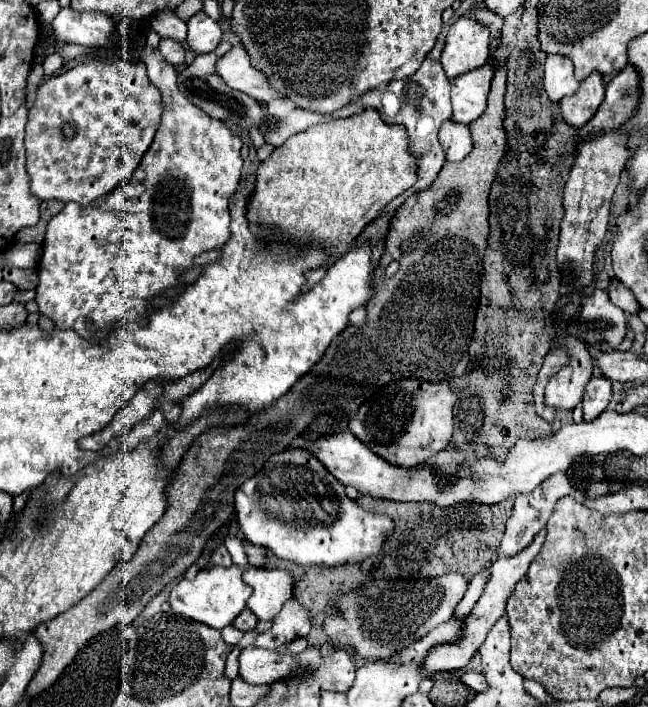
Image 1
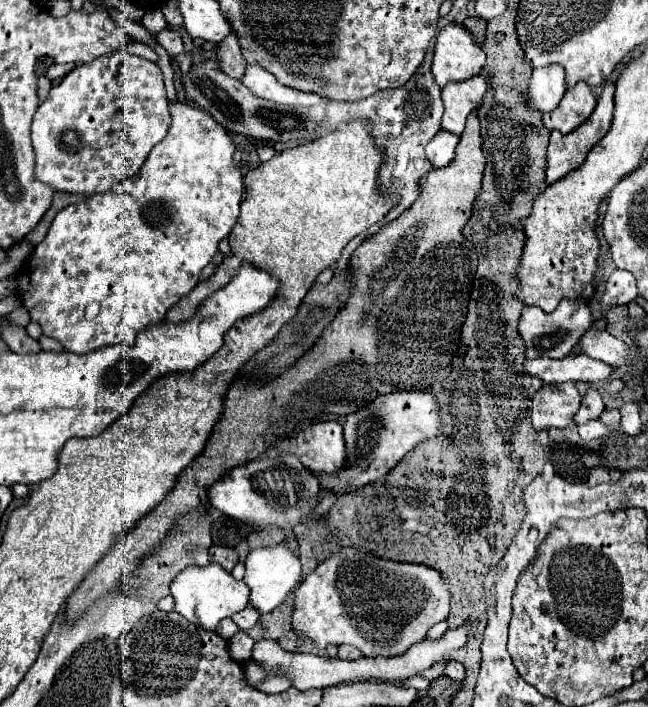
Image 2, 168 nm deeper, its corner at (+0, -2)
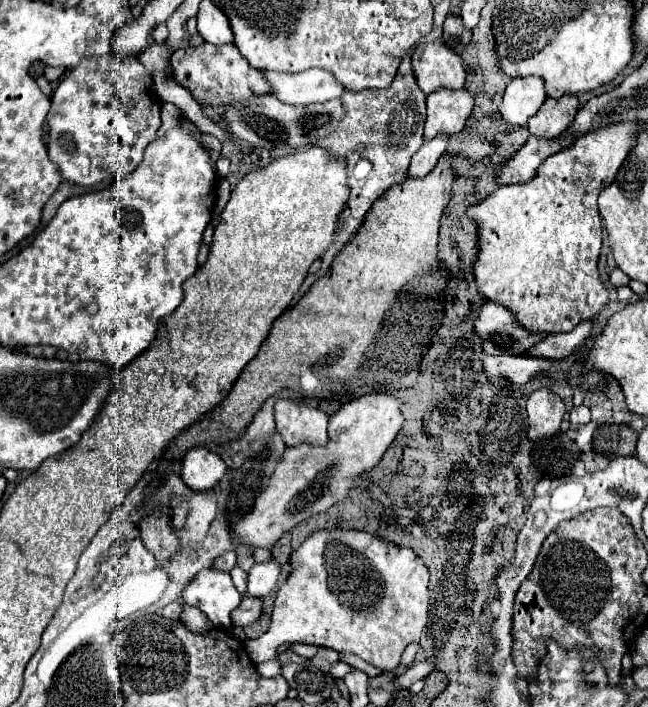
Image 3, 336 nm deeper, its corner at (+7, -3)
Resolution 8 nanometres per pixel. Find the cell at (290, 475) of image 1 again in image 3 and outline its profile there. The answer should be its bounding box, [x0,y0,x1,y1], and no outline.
[181,448,227,492]

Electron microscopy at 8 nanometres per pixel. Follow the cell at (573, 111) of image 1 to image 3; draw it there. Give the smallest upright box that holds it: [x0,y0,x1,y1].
[527,94,579,138]

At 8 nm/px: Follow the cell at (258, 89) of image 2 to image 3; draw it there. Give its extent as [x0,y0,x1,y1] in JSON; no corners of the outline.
[267,68,345,106]

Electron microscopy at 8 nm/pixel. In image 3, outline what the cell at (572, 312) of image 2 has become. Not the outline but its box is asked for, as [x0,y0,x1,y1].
[473,302,541,356]

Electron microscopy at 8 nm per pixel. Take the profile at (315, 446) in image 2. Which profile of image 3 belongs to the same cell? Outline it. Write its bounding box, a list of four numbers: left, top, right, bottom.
[275,400,329,446]

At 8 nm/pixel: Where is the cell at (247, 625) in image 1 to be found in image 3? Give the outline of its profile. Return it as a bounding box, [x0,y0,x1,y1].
[231,596,263,626]

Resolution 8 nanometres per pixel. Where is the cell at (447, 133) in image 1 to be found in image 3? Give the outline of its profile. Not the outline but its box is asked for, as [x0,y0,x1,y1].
[409,134,447,178]

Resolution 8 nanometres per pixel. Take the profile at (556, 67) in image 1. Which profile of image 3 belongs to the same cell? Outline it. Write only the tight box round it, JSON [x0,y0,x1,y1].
[499,78,545,126]

